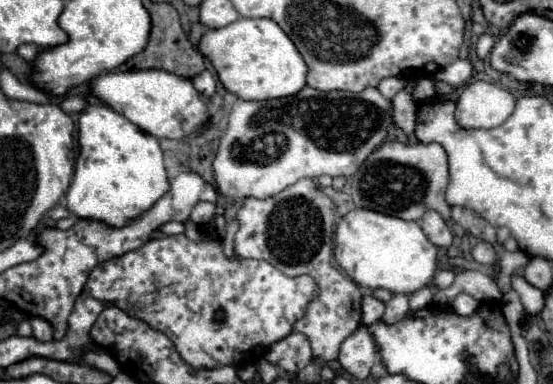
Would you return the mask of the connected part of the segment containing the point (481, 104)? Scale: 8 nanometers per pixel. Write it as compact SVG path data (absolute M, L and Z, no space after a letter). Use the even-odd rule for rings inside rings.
M475 81L457 99L457 121L467 129L493 129L515 109L515 97L493 83Z

